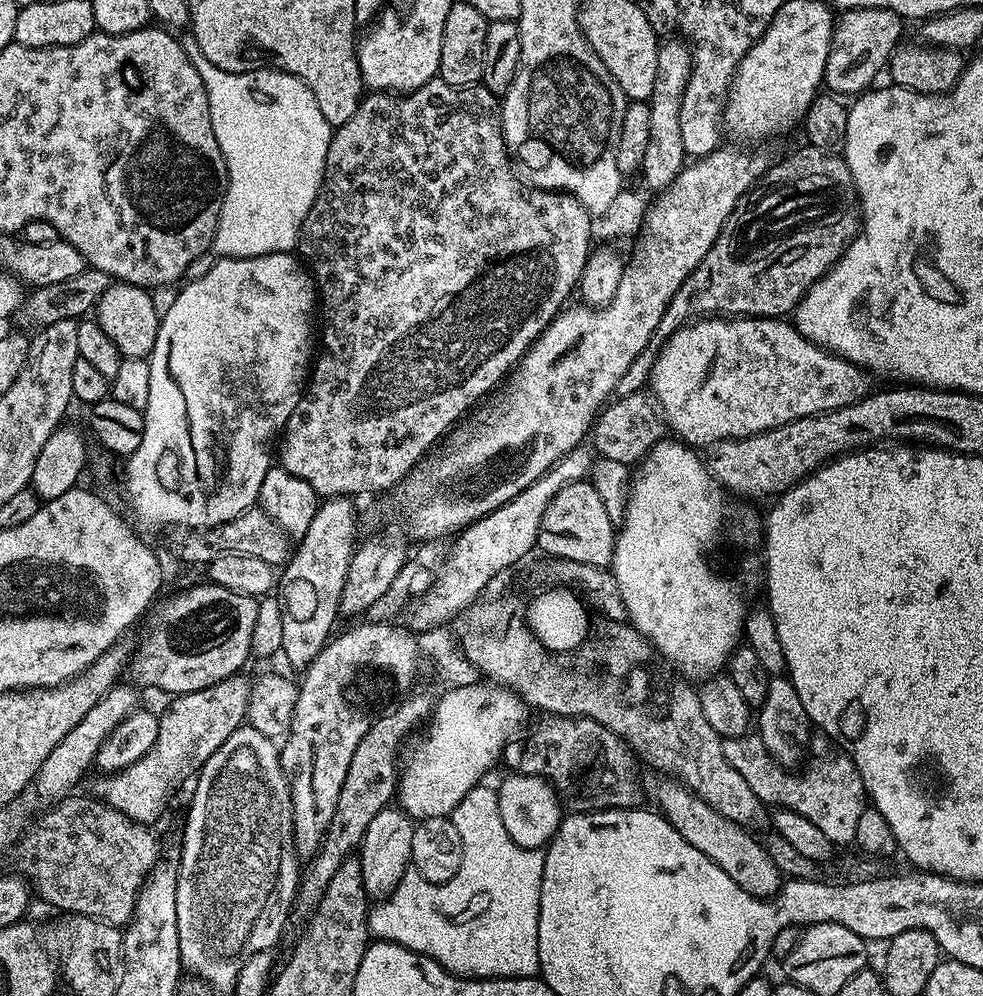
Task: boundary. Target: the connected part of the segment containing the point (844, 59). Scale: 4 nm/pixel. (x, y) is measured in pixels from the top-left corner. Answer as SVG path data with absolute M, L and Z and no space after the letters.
M845 8L835 17L832 25L830 54L826 58L824 84L829 93L841 98L855 98L871 89L877 83L880 71L889 67L893 52L901 47L900 35L904 32L905 21L889 8Z

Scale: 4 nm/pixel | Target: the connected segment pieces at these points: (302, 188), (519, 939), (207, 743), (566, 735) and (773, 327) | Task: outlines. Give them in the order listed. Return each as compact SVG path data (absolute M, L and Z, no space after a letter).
M190 34L185 35L180 40L180 45L186 58L190 58L194 70L198 70L198 78L202 78L202 86L206 86L206 102L210 106L210 126L214 130L214 138L218 138L218 150L222 150L222 158L226 162L226 170L228 171L228 189L222 202L216 233L212 235L211 255L216 258L254 258L275 252L292 252L297 247L302 222L306 222L306 214L310 214L310 206L314 206L316 195L319 194L324 181L326 154L334 131L332 125L326 122L322 110L318 110L318 98L310 90L310 86L306 86L306 82L302 82L297 76L292 76L288 72L274 68L260 68L256 72L227 72L222 70L218 66L214 66L214 62L210 62L210 58L206 58L206 54L202 54L198 42Z
M481 782L476 787L471 788L458 802L458 806L451 814L451 822L458 828L461 839L464 857L461 860L461 868L445 884L432 884L426 881L415 870L404 873L403 878L398 882L398 886L383 902L376 902L368 909L368 930L376 940L389 940L391 944L401 944L403 948L408 948L412 952L417 952L419 956L428 956L431 960L436 960L447 970L453 972L455 976L463 976L470 980L507 980L509 978L519 978L522 976L535 977L540 970L540 959L538 958L538 914L540 913L540 895L542 894L542 874L544 873L544 853L539 848L523 848L510 838L506 826L502 822L500 813L500 794L495 787L487 788L487 783Z
M240 674L227 676L222 682L218 682L209 688L177 695L173 699L176 701L160 716L158 738L151 750L142 758L138 758L138 762L134 762L134 766L100 778L104 780L97 782L97 794L95 793L95 795L103 803L109 804L114 810L118 810L126 818L130 818L135 824L155 825L154 822L163 814L164 807L167 806L168 799L172 796L172 791L187 776L189 778L195 777L204 767L204 763L214 754L214 750L218 750L218 746L222 746L222 742L226 742L226 738L230 738L230 734L234 734L234 730L238 730L245 723L248 715L250 684L249 681L244 681L242 677L243 675Z
M548 716L533 730L532 737L524 748L519 771L524 774L535 774L551 784L556 799L569 813L601 812L611 808L635 808L641 803L642 780L640 784L636 764L638 765L638 760L632 749L618 734L606 730L606 726L574 716Z
M738 316L735 318L701 318L680 328L660 348L652 367L650 392L659 411L689 446L723 444L725 440L741 440L757 436L771 428L794 422L798 418L820 416L869 395L869 373L811 344L795 326L775 316Z

